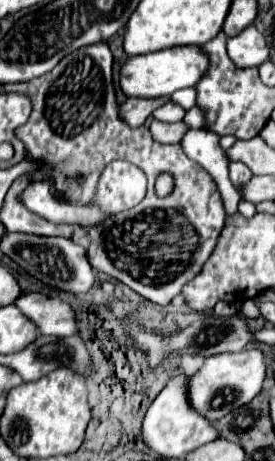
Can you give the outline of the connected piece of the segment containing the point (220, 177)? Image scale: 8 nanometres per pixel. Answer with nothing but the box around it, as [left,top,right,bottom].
[182,128,240,218]

